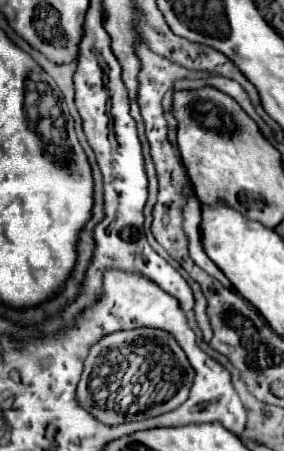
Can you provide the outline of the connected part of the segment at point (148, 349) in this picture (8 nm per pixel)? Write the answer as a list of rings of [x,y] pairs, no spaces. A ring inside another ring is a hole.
[[[145,326],[137,330],[117,330],[105,334],[105,338],[89,350],[77,398],[99,422],[117,426],[121,422],[135,422],[143,420],[143,416],[157,416],[175,410],[189,398],[193,378],[195,370],[189,366],[189,360],[173,334]]]

